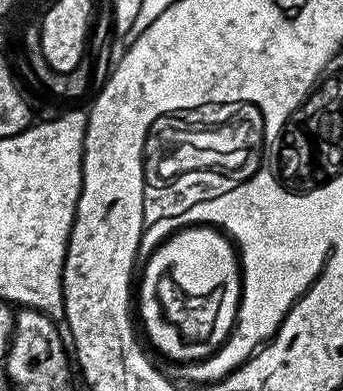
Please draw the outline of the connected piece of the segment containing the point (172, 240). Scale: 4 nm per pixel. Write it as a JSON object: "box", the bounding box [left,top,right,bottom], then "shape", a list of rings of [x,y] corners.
{"box":[138,224,242,364],"shape":[[[193,224],[179,229],[176,233],[169,235],[164,239],[156,251],[150,256],[149,260],[142,267],[142,273],[138,278],[138,318],[144,321],[144,330],[148,333],[148,338],[152,341],[152,346],[160,354],[165,354],[172,364],[182,364],[182,344],[176,340],[174,328],[168,324],[160,324],[160,320],[156,320],[160,316],[160,308],[156,306],[156,294],[154,294],[154,282],[162,280],[162,272],[168,270],[168,260],[172,264],[174,270],[174,278],[176,282],[188,290],[188,292],[196,292],[196,268],[204,268],[196,264],[196,254],[200,254],[200,258],[204,254],[208,254],[208,250],[226,250],[220,260],[220,274],[218,280],[226,284],[224,290],[224,298],[222,298],[222,306],[218,312],[218,320],[216,320],[216,334],[214,334],[214,347],[210,346],[210,352],[215,355],[221,349],[225,342],[228,341],[234,334],[236,329],[236,313],[240,311],[240,283],[242,281],[240,276],[240,268],[234,268],[234,259],[238,256],[230,256],[228,250],[234,245],[231,238],[222,230],[217,230],[215,226],[207,224]]]}

